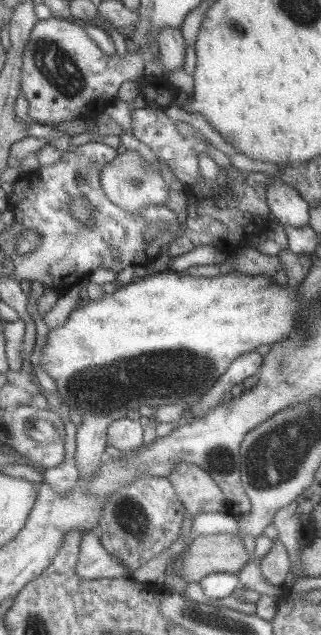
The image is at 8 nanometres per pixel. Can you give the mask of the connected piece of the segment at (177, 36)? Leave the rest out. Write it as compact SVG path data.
M159 28L155 41L158 43L162 64L168 71L176 72L183 66L186 46L180 29Z

